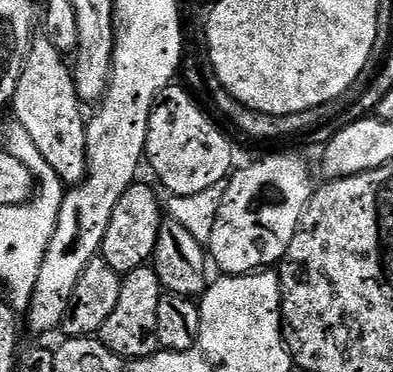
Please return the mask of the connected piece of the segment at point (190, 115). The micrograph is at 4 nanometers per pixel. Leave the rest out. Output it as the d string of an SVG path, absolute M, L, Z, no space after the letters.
M173 84L161 92L156 100L156 107L150 116L150 128L146 132L146 148L144 149L146 166L156 173L156 178L169 190L169 195L177 198L194 196L206 192L206 188L214 188L214 184L224 182L233 173L232 146L228 138L204 115L204 110L180 87Z

